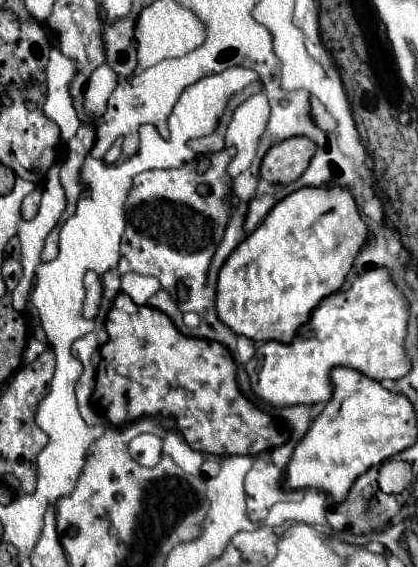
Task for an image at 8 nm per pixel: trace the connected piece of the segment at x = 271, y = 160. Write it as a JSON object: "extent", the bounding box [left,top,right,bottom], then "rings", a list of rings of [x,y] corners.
{"extent":[260,138,316,184],"rings":[[[288,138],[272,146],[260,166],[260,178],[270,184],[294,182],[310,164],[316,152],[316,144],[308,138]]]}

